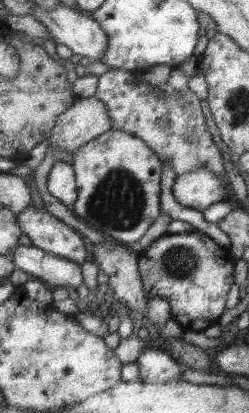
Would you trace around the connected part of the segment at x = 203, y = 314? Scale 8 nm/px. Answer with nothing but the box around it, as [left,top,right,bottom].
[138,231,233,331]

